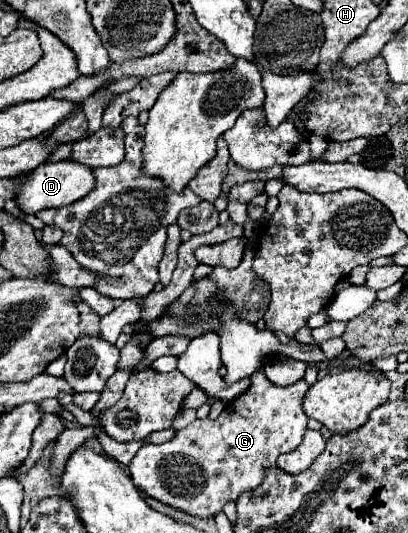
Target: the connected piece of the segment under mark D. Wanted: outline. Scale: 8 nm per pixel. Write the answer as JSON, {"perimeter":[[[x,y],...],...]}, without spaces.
{"perimeter":[[[72,159],[60,161],[60,163],[50,163],[50,165],[40,165],[38,169],[34,169],[32,175],[22,175],[22,177],[24,177],[24,181],[18,187],[16,203],[28,215],[34,215],[48,207],[70,205],[70,203],[86,197],[88,191],[92,191],[96,187],[96,177],[94,177],[92,169],[88,169],[86,165],[80,165]]]}

